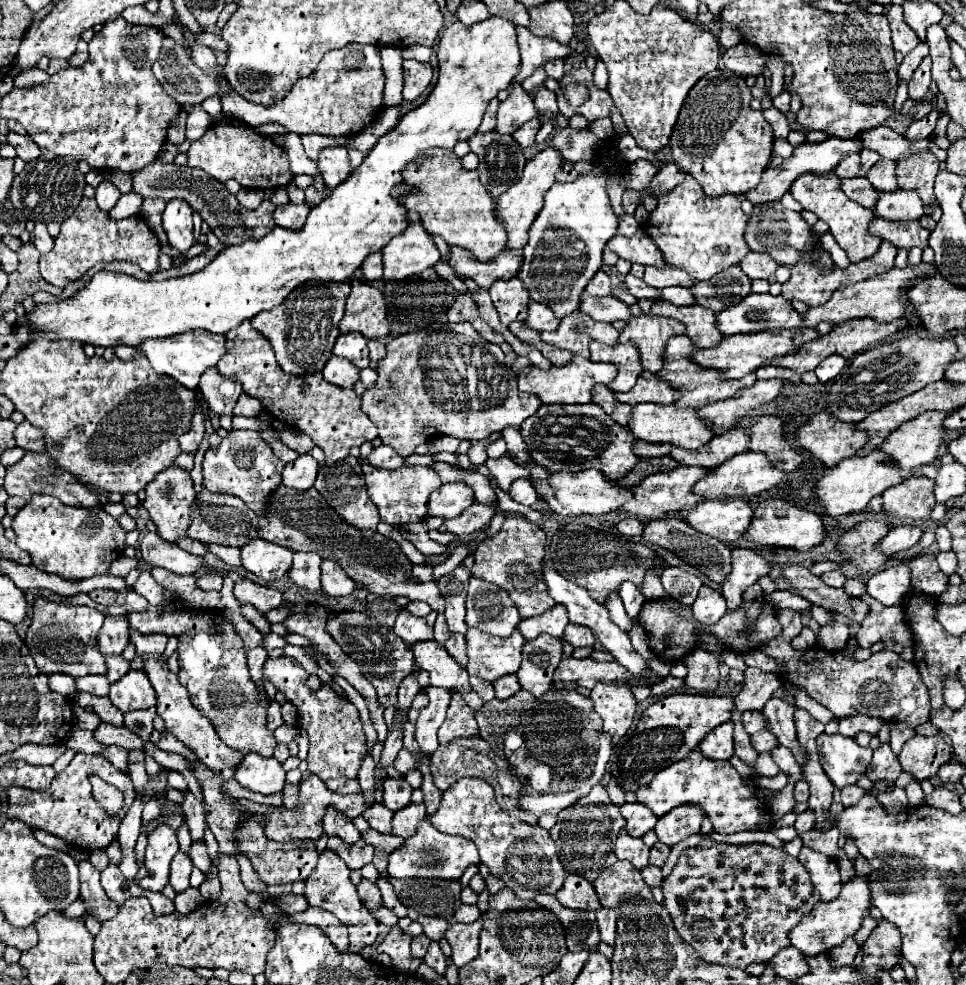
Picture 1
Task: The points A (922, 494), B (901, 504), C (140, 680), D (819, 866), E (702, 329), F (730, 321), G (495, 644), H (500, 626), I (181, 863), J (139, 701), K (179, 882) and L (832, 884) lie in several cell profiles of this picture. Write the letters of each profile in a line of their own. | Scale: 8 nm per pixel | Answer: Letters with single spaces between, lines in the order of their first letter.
A B
C J
D L
E
F
G
H
I K

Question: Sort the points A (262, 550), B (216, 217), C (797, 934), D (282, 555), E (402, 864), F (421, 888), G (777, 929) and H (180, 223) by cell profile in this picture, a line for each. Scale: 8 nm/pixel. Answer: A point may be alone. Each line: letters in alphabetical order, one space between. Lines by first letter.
A D
B
C
E
F
G
H

